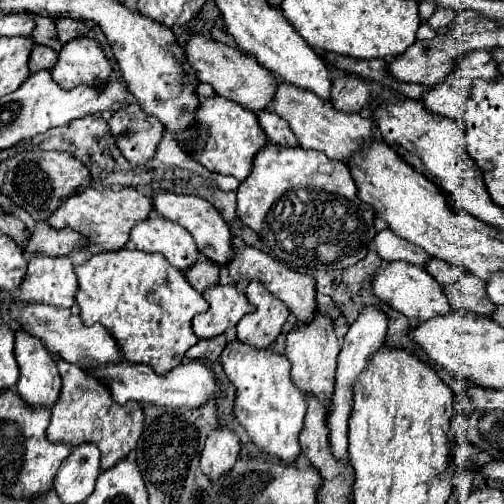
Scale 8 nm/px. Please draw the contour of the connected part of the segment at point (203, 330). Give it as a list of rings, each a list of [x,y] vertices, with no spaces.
[[[212,286],[204,292],[204,300],[210,304],[208,312],[198,314],[192,320],[198,338],[216,338],[224,334],[228,326],[236,326],[242,316],[252,312],[252,304],[248,304],[244,292],[236,286]]]

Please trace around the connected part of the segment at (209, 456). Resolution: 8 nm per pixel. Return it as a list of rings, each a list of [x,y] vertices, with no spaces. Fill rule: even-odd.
[[[216,428],[208,434],[200,458],[200,468],[208,480],[218,480],[224,472],[232,470],[232,464],[236,464],[238,454],[240,454],[238,436],[226,428]]]

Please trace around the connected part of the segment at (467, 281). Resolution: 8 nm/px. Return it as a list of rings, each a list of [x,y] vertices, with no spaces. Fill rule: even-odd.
[[[466,272],[460,282],[446,286],[444,292],[448,292],[448,298],[456,310],[476,312],[480,316],[490,316],[494,310],[494,304],[486,296],[486,280],[480,280],[470,272]]]

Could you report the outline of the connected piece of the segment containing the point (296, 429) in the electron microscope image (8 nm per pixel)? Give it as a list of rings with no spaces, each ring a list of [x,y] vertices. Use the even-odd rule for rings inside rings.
[[[236,340],[226,346],[220,356],[220,362],[228,380],[236,388],[234,416],[246,430],[252,444],[260,452],[266,452],[268,456],[274,456],[284,464],[292,464],[300,456],[298,434],[304,426],[306,400],[304,394],[290,380],[288,358],[272,352],[272,348],[256,350]]]

